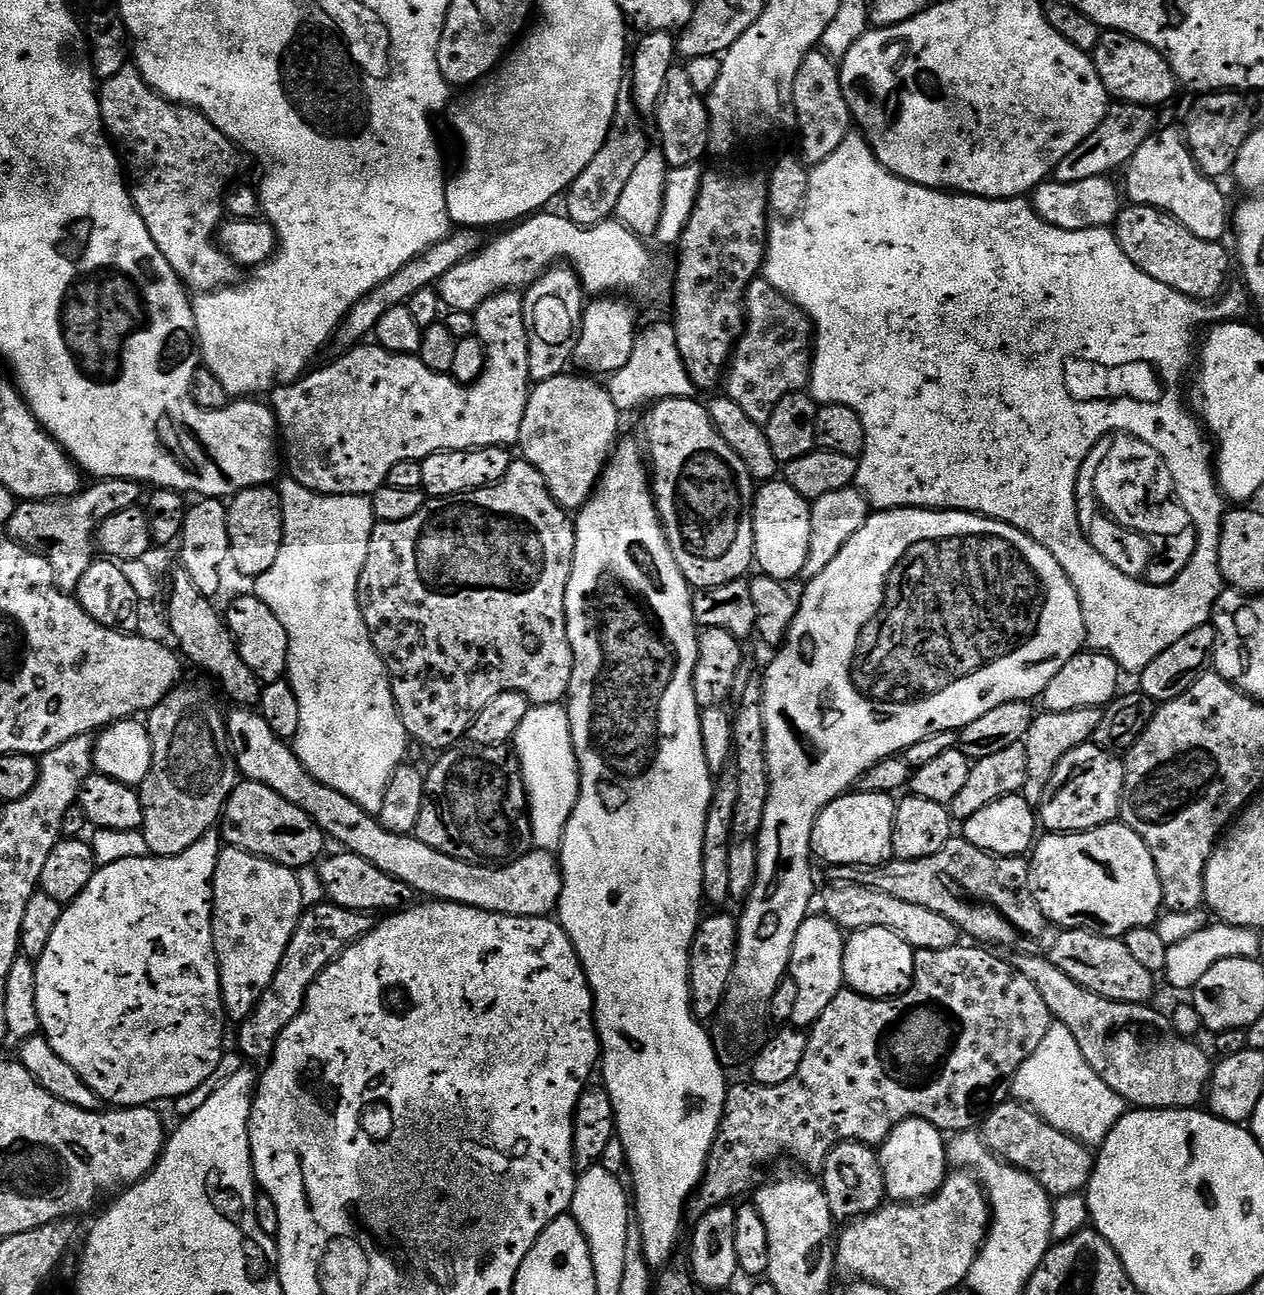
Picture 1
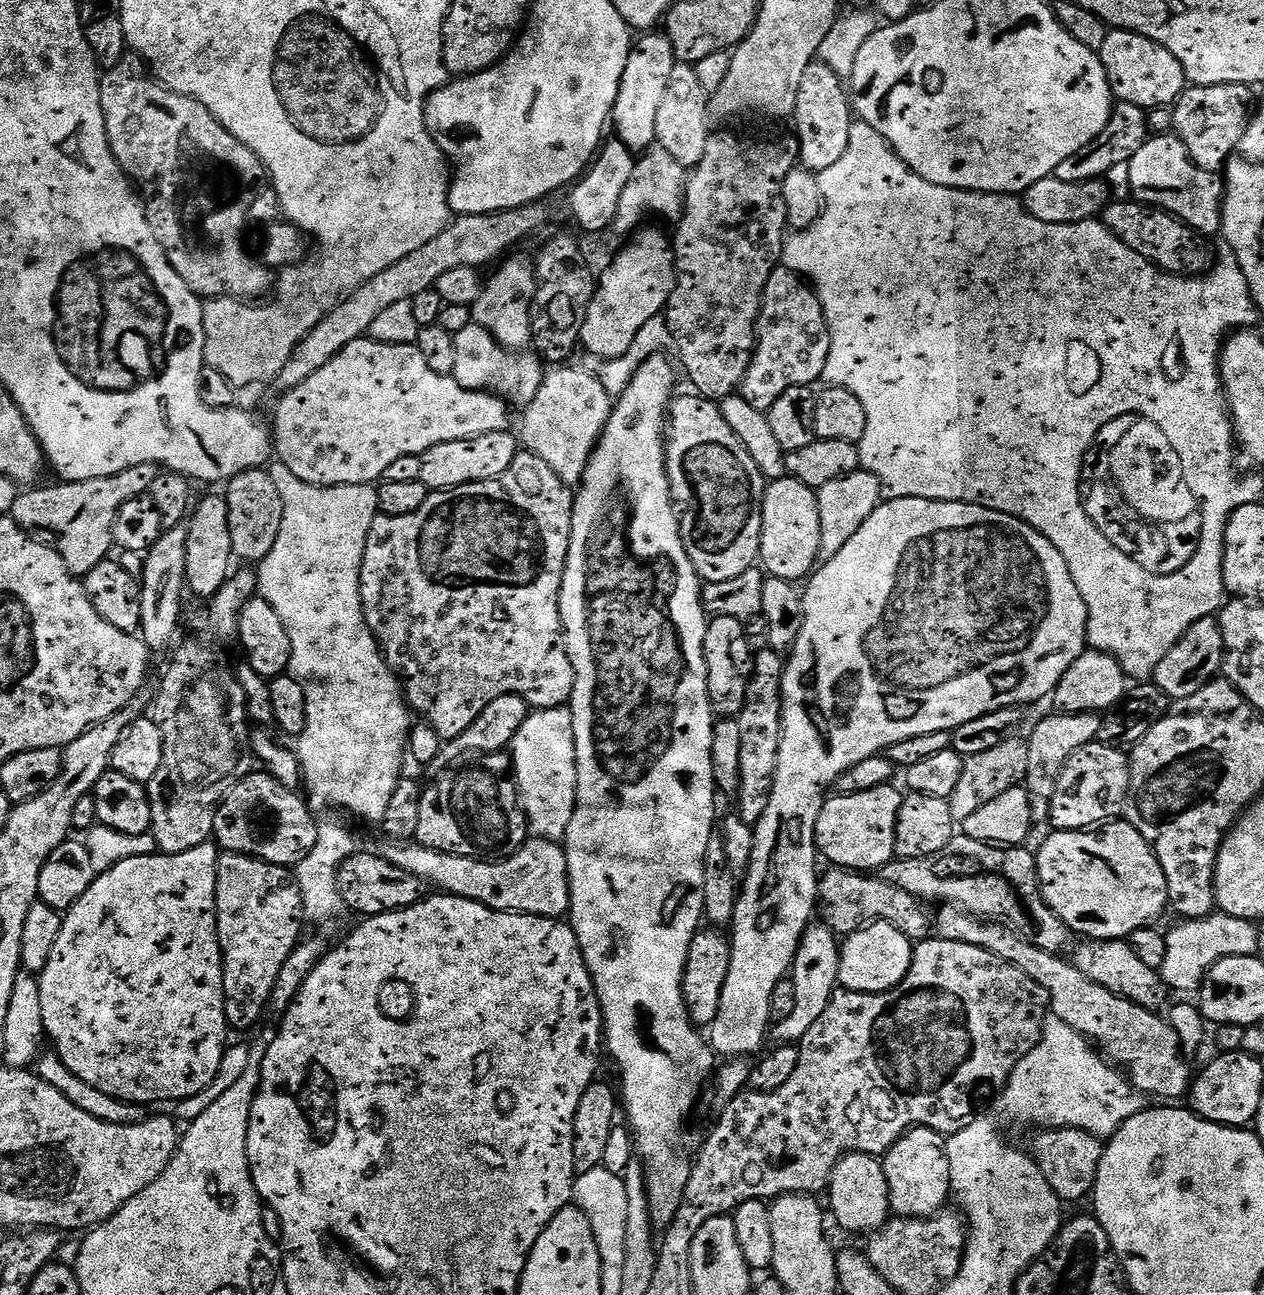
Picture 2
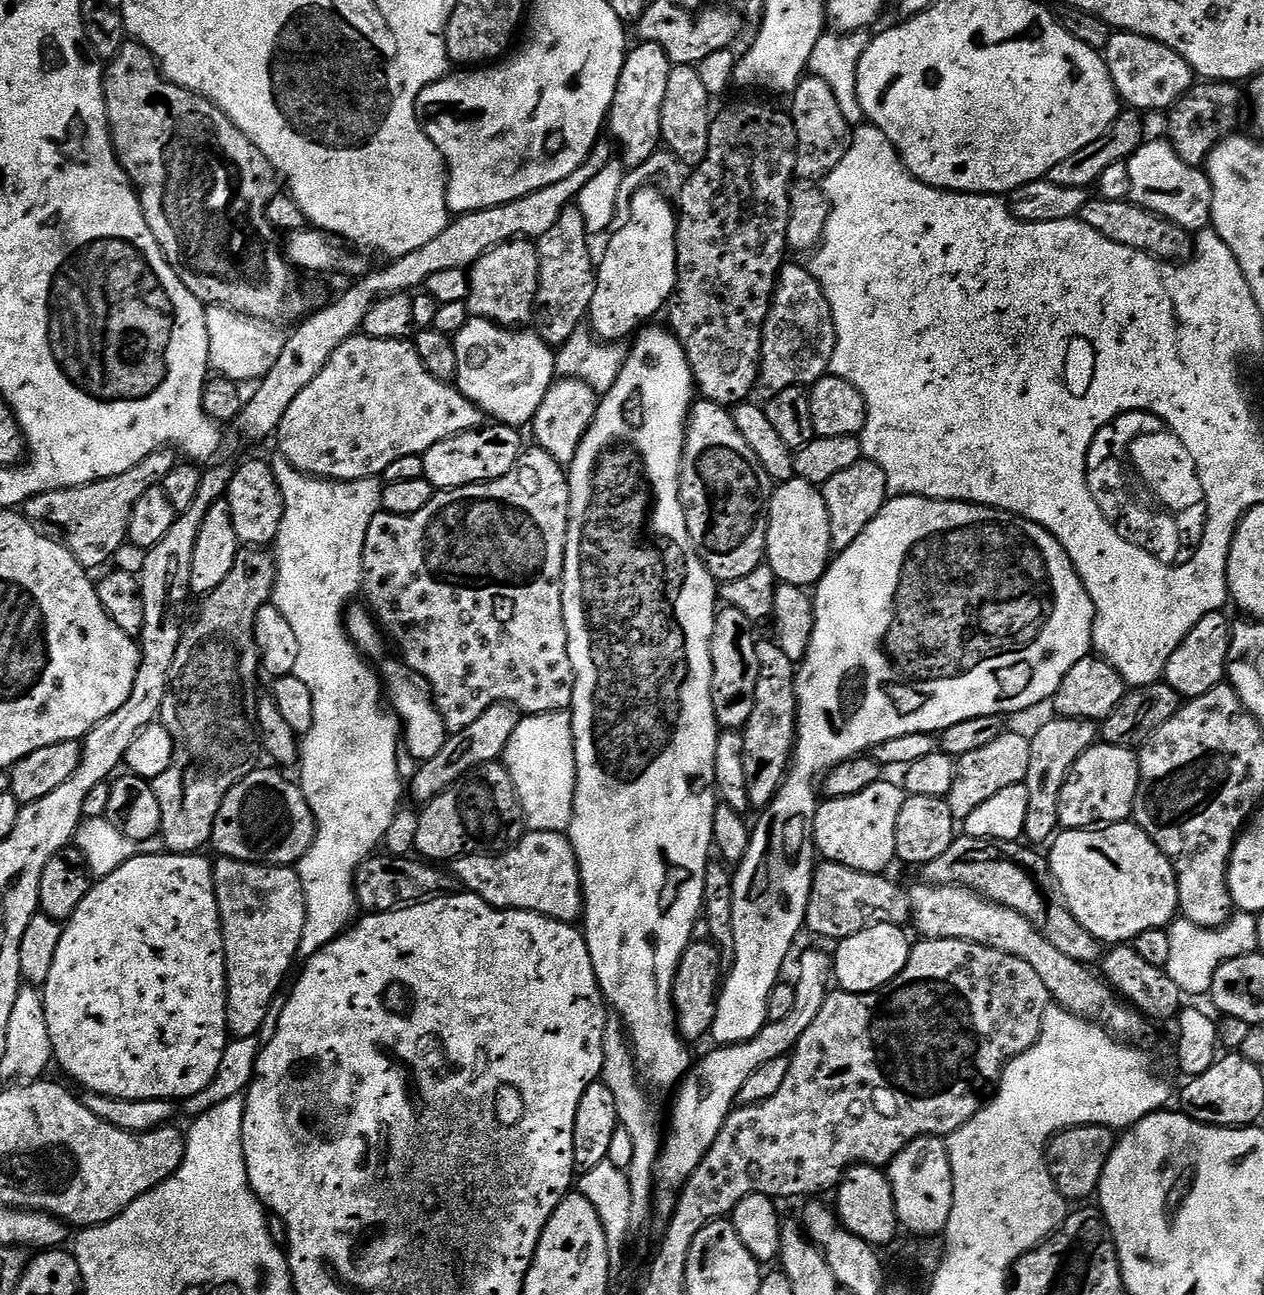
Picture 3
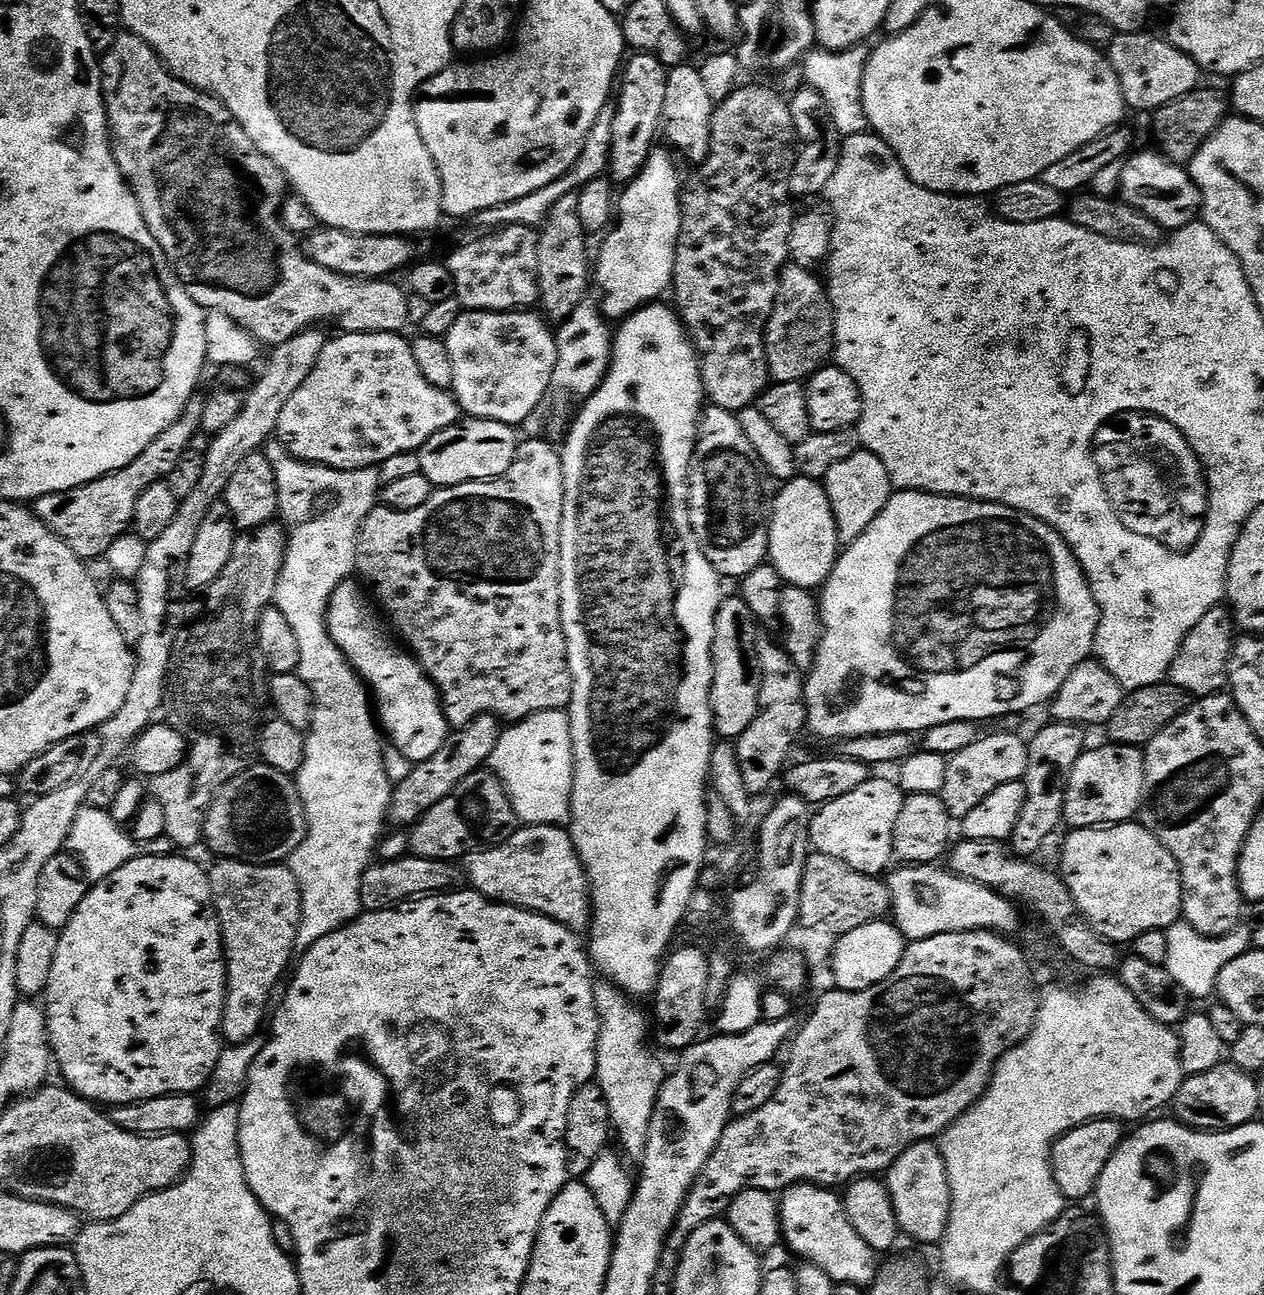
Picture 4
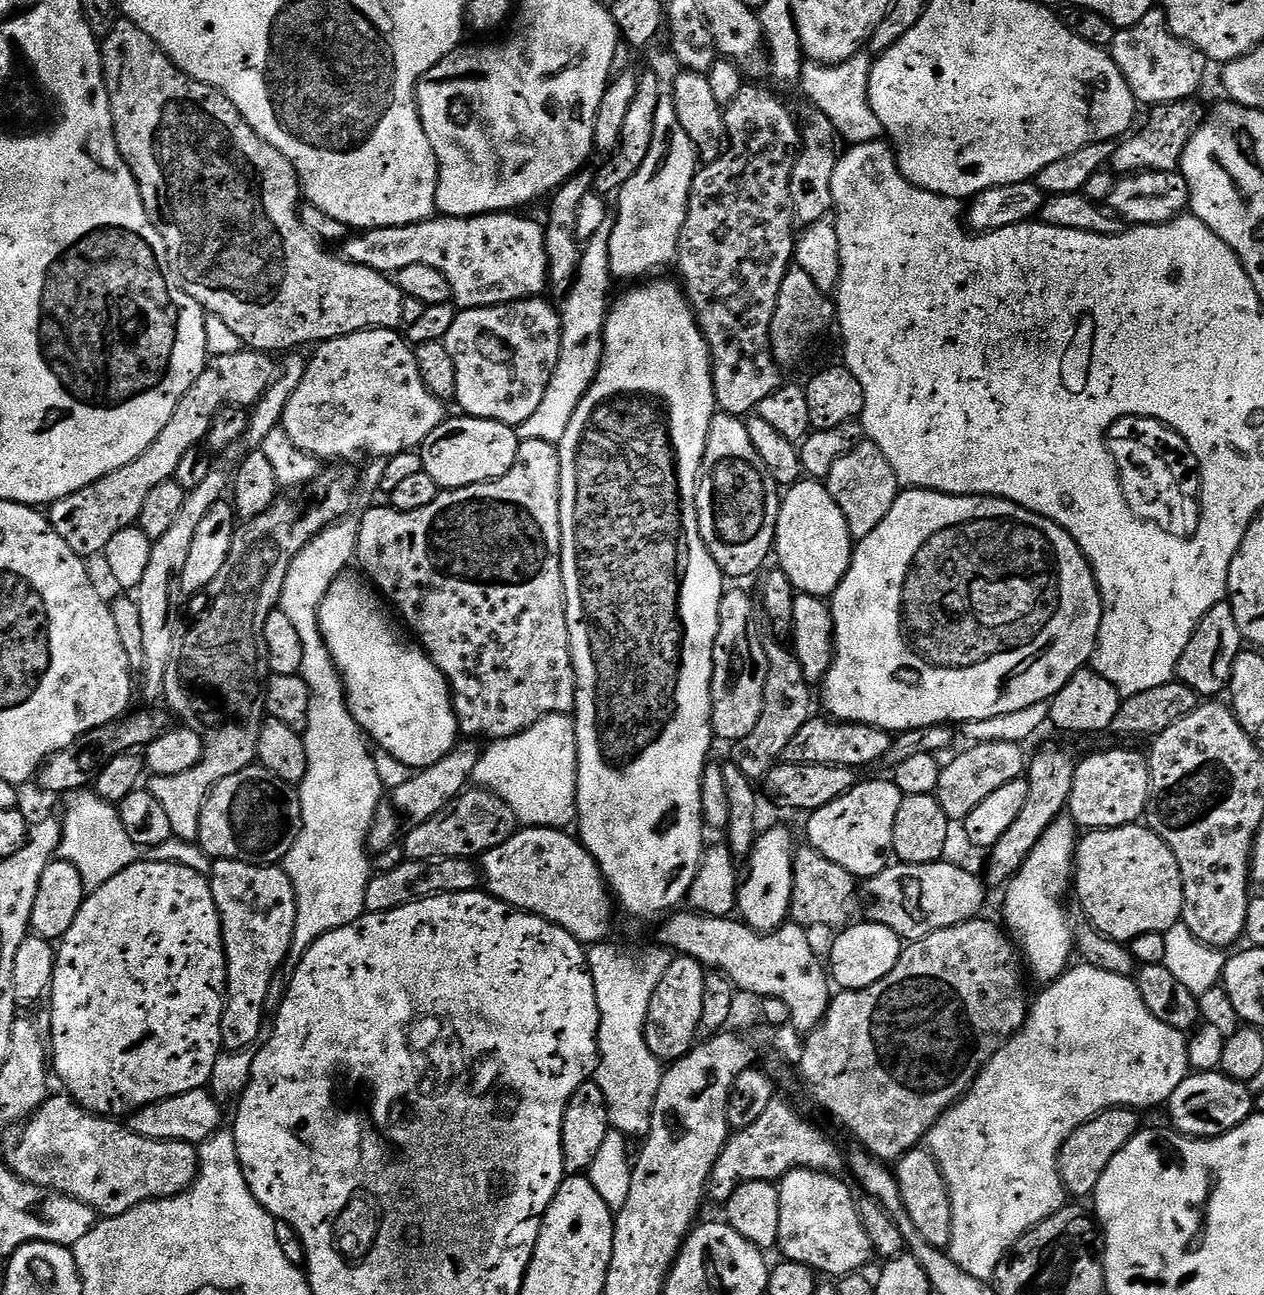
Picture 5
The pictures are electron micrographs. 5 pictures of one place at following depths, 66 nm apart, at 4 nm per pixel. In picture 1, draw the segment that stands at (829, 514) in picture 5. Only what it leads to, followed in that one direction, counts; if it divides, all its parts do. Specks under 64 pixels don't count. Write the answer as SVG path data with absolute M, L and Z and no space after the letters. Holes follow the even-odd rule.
M782 478L770 480L759 485L752 502L752 525L754 526L754 564L763 575L792 582L803 573L806 558L810 554L810 522L812 506L802 498L794 486Z

